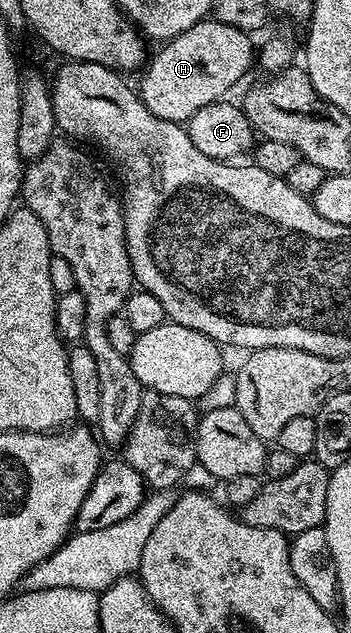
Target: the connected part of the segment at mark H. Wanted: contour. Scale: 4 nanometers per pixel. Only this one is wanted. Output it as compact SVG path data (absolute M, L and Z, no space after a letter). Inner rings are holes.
M214 19L199 21L189 31L181 31L181 35L172 37L170 41L158 46L159 54L152 56L142 70L143 78L137 84L139 98L153 115L166 121L186 123L193 114L201 111L209 103L226 98L227 92L250 71L251 65L257 61L257 45L254 45L252 34L241 31L237 27L229 27L229 23L221 23Z

